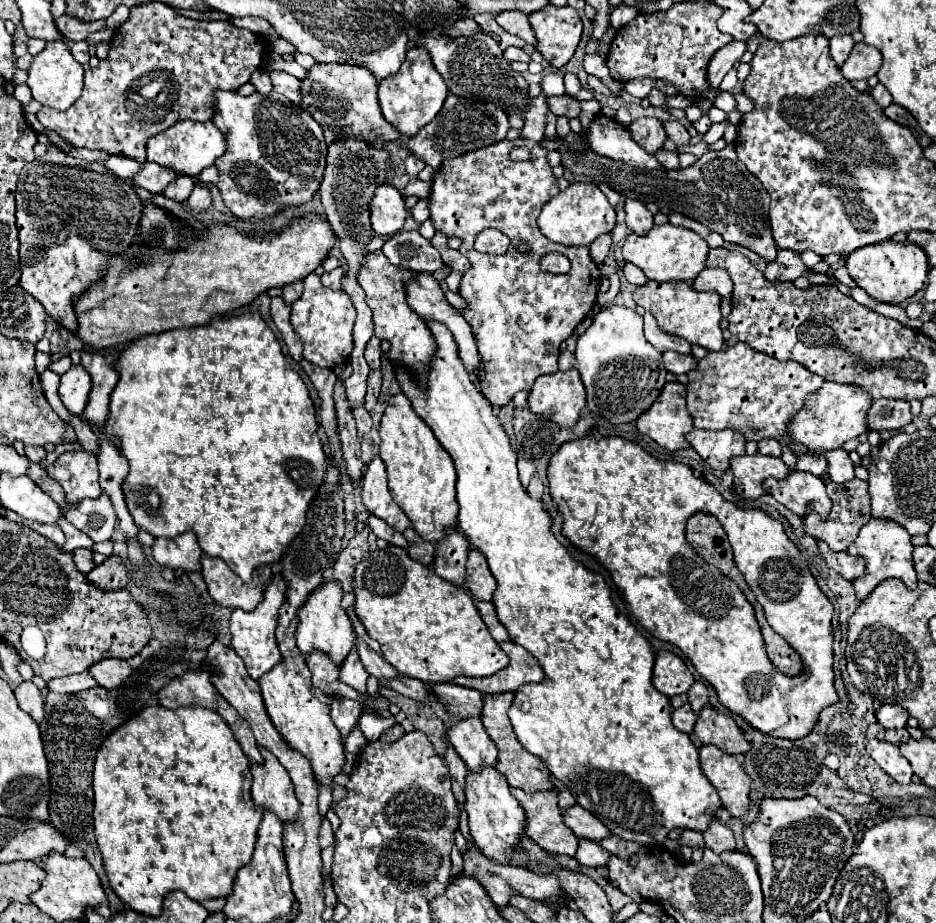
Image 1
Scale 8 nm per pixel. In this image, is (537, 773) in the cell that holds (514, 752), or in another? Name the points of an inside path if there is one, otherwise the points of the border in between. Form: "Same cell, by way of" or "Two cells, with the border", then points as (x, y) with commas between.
Same cell, by way of (535, 773)

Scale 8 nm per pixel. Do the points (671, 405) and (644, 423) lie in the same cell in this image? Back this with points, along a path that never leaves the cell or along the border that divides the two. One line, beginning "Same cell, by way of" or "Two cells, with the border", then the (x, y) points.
Same cell, by way of (660, 420)

